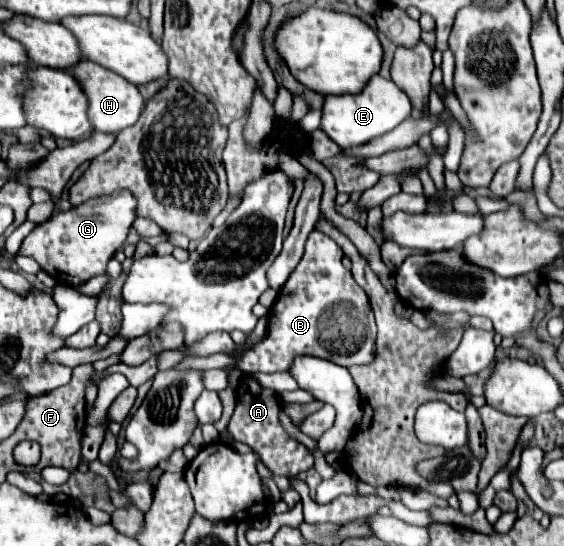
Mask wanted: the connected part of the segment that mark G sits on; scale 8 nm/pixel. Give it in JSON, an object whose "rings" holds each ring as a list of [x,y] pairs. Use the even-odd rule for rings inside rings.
{"rings":[[[117,190],[111,196],[95,198],[67,212],[59,212],[47,222],[37,224],[37,228],[23,240],[19,254],[33,256],[57,282],[79,286],[105,272],[107,262],[127,238],[127,232],[135,220],[135,206],[137,202],[129,190]]]}

